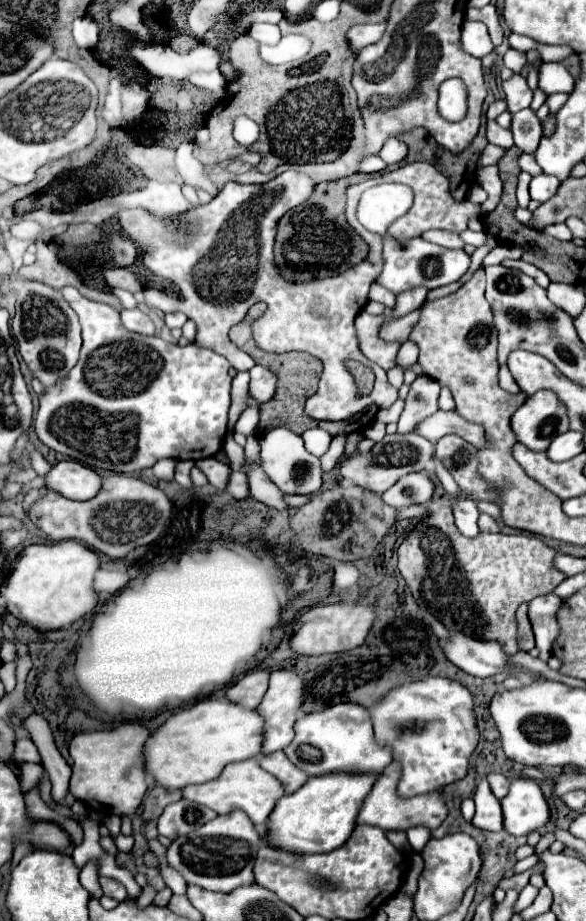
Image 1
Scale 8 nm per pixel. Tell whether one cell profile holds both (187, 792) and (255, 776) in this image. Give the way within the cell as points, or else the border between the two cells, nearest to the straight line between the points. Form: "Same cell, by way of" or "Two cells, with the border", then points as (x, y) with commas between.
Same cell, by way of (250, 786)

